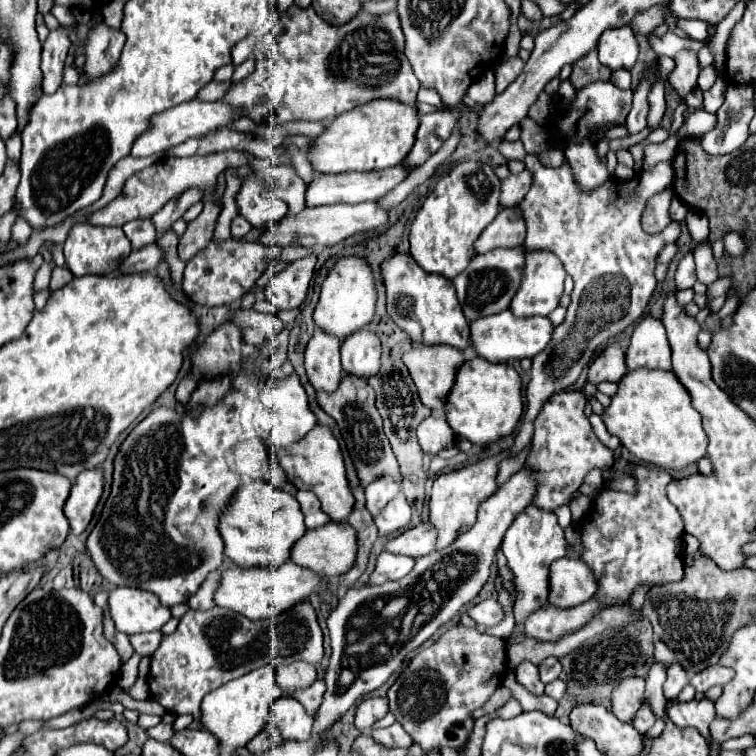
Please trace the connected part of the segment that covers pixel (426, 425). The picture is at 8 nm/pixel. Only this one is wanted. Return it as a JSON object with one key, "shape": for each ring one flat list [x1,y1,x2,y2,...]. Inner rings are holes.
{"shape":[[427,417,417,429,419,445,425,453,437,455,441,449,455,447,457,435,443,417]]}

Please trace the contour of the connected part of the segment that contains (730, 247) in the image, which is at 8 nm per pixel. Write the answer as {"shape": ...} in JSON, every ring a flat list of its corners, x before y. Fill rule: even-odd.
{"shape":[[729,231,725,235,725,251,729,255,743,255,745,253,745,241,737,231]]}

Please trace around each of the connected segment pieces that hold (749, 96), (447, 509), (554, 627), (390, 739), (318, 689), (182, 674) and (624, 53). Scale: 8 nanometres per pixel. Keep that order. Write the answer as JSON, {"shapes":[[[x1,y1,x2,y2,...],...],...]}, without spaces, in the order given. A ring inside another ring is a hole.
{"shapes":[[[729,85,725,91,725,103,719,107,717,123,711,131,699,135,699,143,709,155,727,155,739,149,745,141,745,131,755,115,753,87]],[[505,449,497,453,495,457,487,457,473,465,467,465,455,471,447,471,433,481,431,499,429,499,429,519,437,529,437,549,447,547,451,541,455,541,455,537,471,529,471,525,475,523,475,509,479,507,479,501,495,493,499,463,507,459,509,455,511,455,511,449]],[[595,599,571,609,555,609,553,605,545,605,527,617,525,637,535,637,537,641,557,641,565,633,583,627,601,609,603,607]],[[393,723,387,729,375,729,375,731,371,731,371,737,375,739,375,743,379,743,385,749,409,747,413,743,411,737,407,737,407,733,403,731,403,727,399,723]],[[317,679,311,687,295,693,295,699,299,699,299,703,305,707,305,711,311,717,315,717,319,707,321,707,321,703,323,703,323,695,325,695,325,683]],[[309,599,273,619,251,621,239,613,213,607,209,611,187,611,173,635,163,635,157,653,151,655,149,695,167,711,191,713,199,719,199,701,205,693,225,681,237,679,263,665,291,665,305,661,317,665,323,659,323,631]],[[629,25,607,29,597,43,599,61,609,67,611,71,617,69,631,69,637,61,637,39,633,35,633,29]]]}

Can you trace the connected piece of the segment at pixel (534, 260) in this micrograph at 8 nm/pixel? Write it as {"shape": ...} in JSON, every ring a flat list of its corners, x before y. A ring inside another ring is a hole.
{"shape":[[527,251,523,285,509,305,511,313,517,317,551,313,559,305,565,275,561,261,553,253]]}

